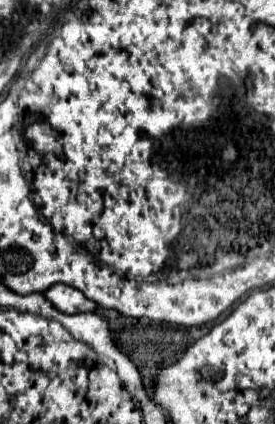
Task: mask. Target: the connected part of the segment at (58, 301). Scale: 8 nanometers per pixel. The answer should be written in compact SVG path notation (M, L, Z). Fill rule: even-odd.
M57 283L55 287L47 289L43 295L45 295L45 299L47 299L55 309L59 309L61 313L67 313L67 315L93 313L93 311L97 309L95 303L83 299L83 293L81 293L81 291L75 291L73 287L65 287L63 283Z

